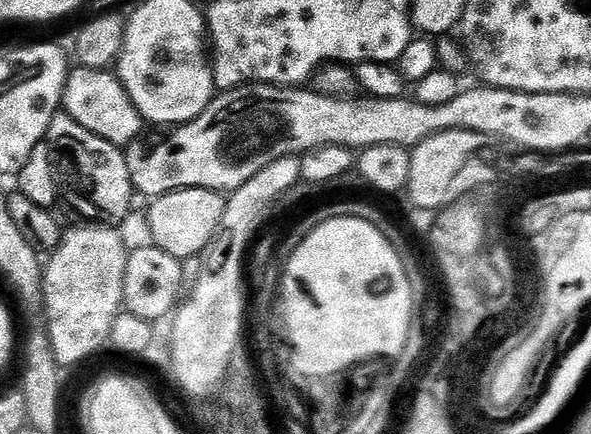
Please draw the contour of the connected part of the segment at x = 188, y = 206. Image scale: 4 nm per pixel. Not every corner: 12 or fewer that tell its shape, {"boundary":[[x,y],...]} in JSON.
{"boundary":[[179,189],[148,209],[151,244],[199,258],[228,202]]}

